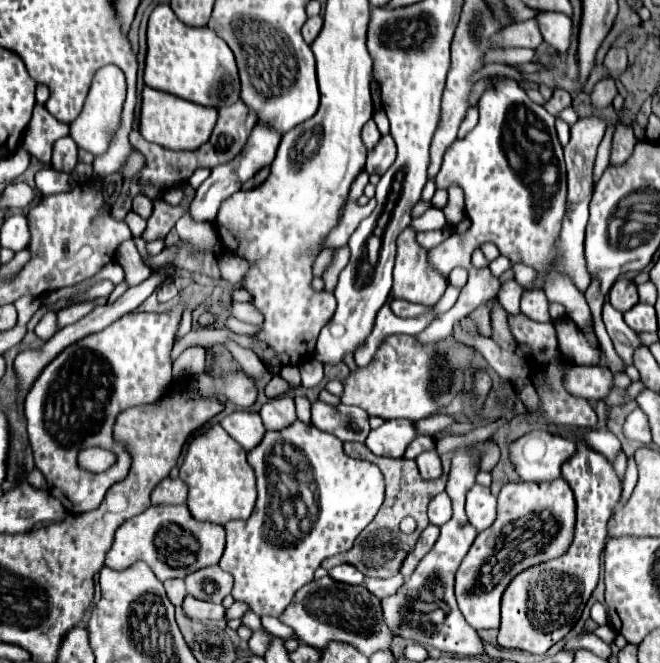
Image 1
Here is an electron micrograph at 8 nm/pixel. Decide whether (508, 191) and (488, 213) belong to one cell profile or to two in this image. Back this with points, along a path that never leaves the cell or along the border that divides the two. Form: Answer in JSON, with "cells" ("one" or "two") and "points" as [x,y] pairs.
{"cells":"one","points":[[488,212]]}

